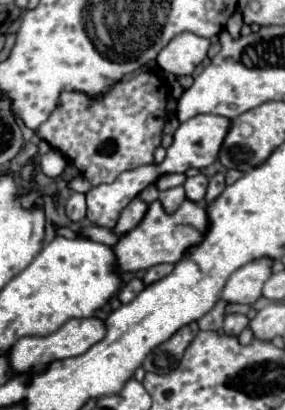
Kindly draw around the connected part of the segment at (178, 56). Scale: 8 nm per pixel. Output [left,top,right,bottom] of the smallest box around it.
[158,33,210,77]

